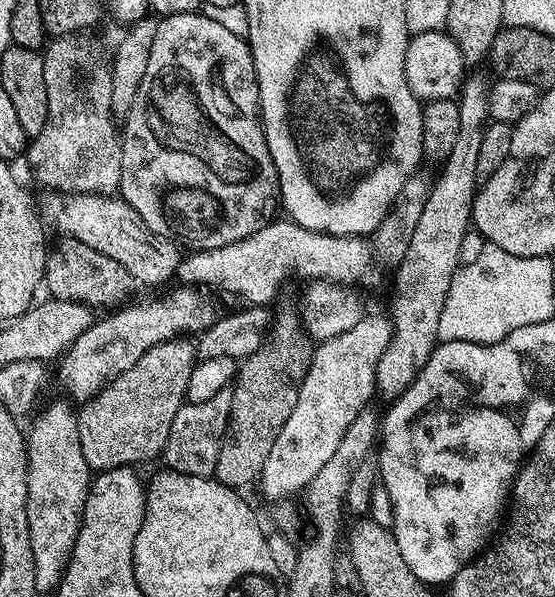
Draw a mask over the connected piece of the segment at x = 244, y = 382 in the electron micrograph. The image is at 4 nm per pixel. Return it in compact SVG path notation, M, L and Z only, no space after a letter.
M283 310L274 315L269 333L259 347L238 363L231 392L231 415L227 431L217 456L214 477L227 486L244 488L258 479L269 452L285 428L293 408L297 404L297 392L309 372L313 339L295 310Z

